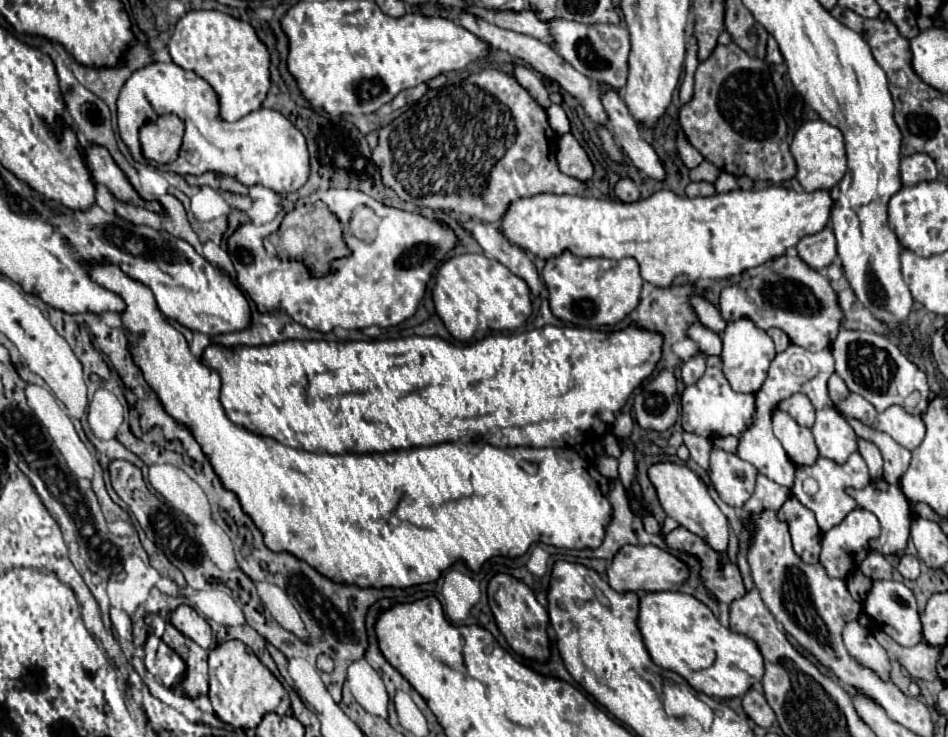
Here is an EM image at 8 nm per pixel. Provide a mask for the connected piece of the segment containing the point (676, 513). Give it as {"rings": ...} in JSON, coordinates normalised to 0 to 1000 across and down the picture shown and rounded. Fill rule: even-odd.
{"rings":[[[690,630],[684,638],[684,646],[692,659],[700,695],[719,716],[732,722],[734,727],[741,727],[741,733],[745,733],[745,738],[749,738],[759,752],[759,760],[768,760],[768,706],[747,670],[745,657],[726,632],[715,630]]]}

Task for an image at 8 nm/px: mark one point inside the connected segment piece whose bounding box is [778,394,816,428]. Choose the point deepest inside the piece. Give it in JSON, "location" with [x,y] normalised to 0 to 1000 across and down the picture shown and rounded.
{"location":[842,551]}

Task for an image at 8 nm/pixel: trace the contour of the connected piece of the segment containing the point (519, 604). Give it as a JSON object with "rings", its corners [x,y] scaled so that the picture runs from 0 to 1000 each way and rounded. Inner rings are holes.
{"rings":[[[523,779],[515,792],[515,817],[517,817],[519,833],[523,839],[527,858],[532,860],[536,877],[544,887],[559,893],[559,896],[568,896],[568,898],[576,898],[580,893],[578,830],[568,820],[563,803],[555,792],[534,779]]]}

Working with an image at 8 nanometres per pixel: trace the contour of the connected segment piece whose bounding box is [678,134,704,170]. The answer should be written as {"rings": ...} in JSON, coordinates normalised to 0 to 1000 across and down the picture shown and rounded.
{"rings":[[[715,182],[715,209],[717,209],[717,217],[724,223],[724,228],[734,228],[743,214],[741,209],[726,195],[726,190],[722,187],[722,182]]]}

